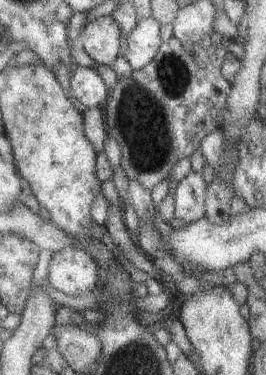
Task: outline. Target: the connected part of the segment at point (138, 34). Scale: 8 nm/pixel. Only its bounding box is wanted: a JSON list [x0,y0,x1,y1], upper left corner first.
[124,19,163,70]

